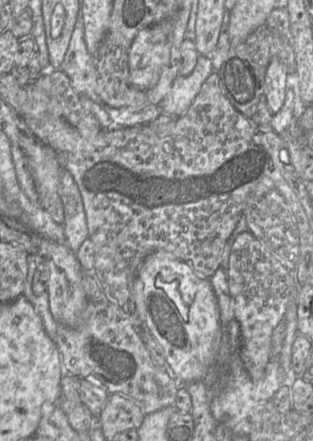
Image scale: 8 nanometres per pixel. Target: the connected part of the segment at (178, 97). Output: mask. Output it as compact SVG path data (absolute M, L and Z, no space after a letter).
M198 56L197 64L188 76L179 75L173 82L171 90L159 104L162 114L171 117L183 116L191 107L203 83L214 71L210 57Z

